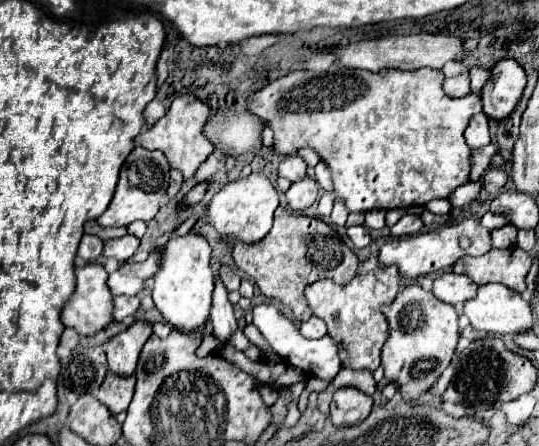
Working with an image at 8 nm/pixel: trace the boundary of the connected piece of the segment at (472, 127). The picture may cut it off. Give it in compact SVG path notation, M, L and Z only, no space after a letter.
M478 113L470 119L466 127L466 143L470 149L478 149L490 143L490 133L488 133L488 117L484 113Z

